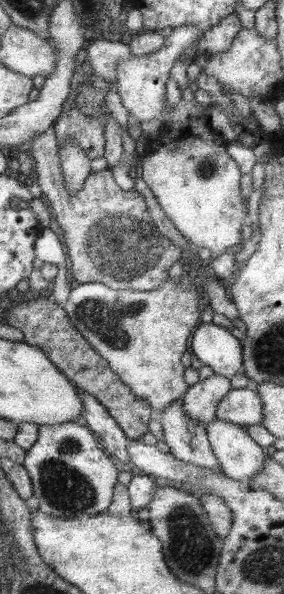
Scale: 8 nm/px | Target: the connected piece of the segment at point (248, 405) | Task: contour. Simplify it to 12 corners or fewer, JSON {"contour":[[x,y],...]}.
{"contour":[[250,386],[232,389],[216,416],[239,427],[264,419],[260,395]]}

